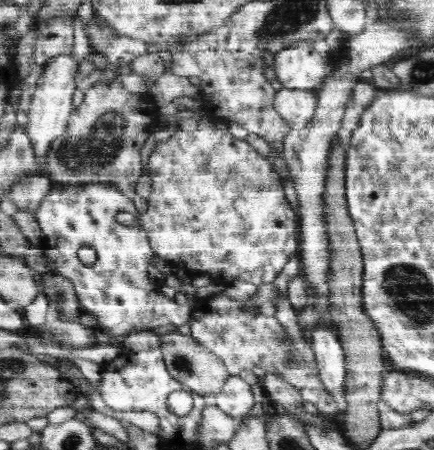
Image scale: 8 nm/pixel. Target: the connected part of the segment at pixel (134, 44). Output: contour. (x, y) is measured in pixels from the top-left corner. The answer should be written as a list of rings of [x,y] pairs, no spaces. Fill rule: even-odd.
[[[95,24],[88,26],[89,46],[96,53],[105,56],[109,65],[118,67],[128,65],[141,54],[146,53],[146,44],[138,39],[130,39],[122,36],[113,36],[111,32],[104,32]]]

